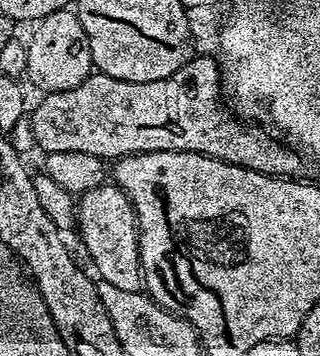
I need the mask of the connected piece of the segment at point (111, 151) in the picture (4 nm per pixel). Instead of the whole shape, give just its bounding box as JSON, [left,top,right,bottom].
[29,54,302,177]

